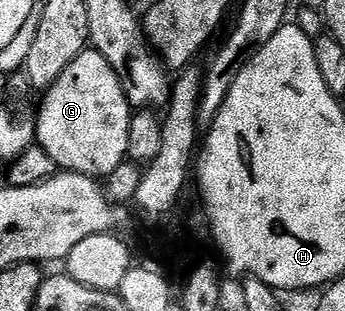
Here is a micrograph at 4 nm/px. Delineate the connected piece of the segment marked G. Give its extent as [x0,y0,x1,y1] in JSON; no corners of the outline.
[36,47,131,179]

